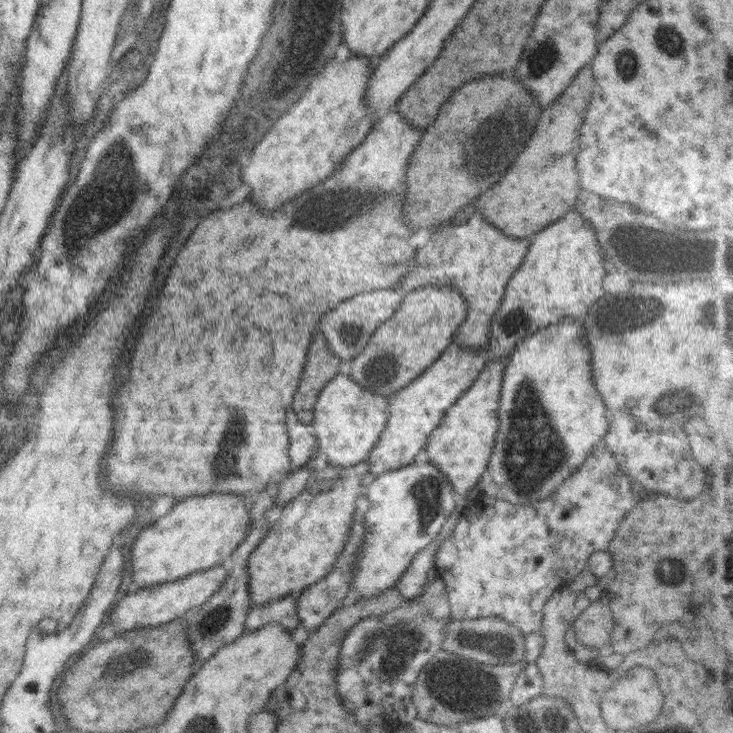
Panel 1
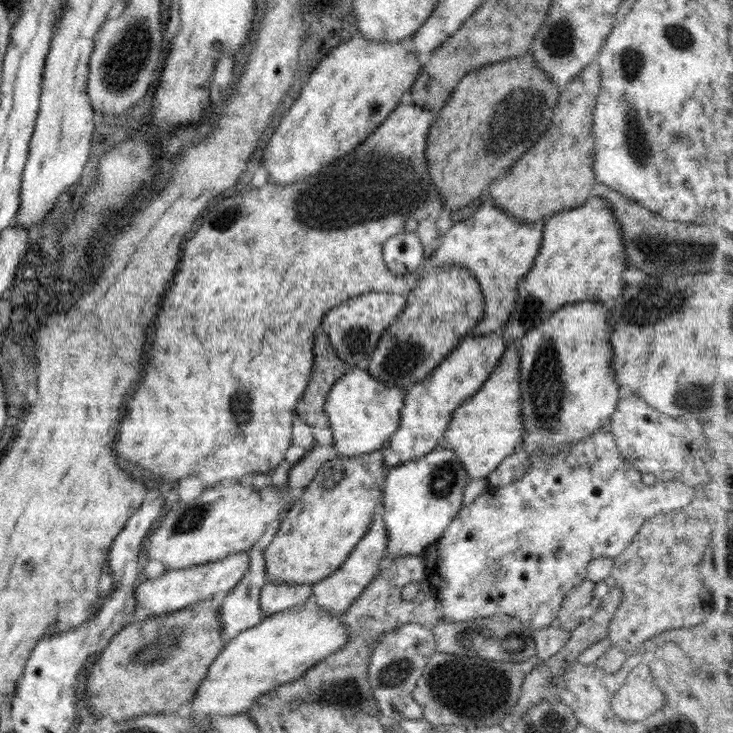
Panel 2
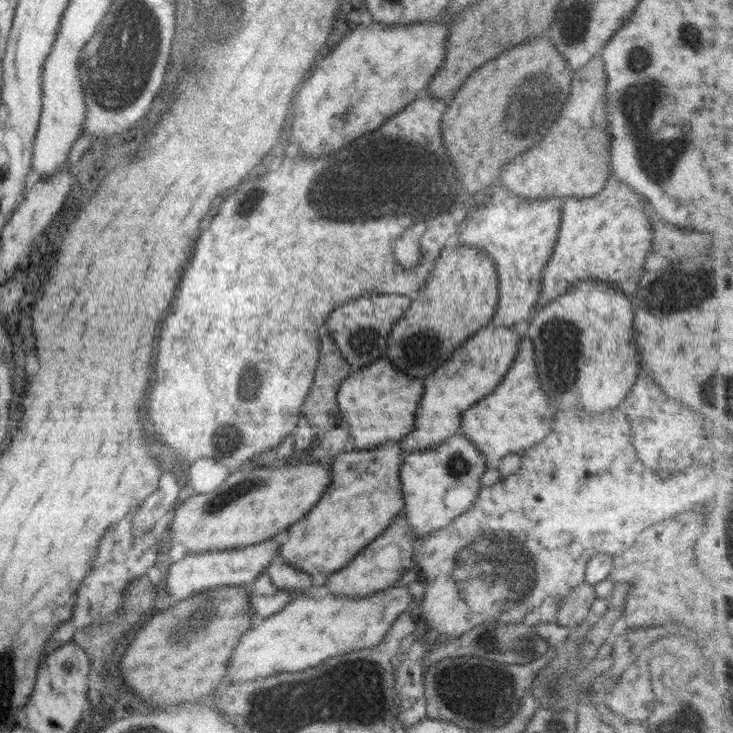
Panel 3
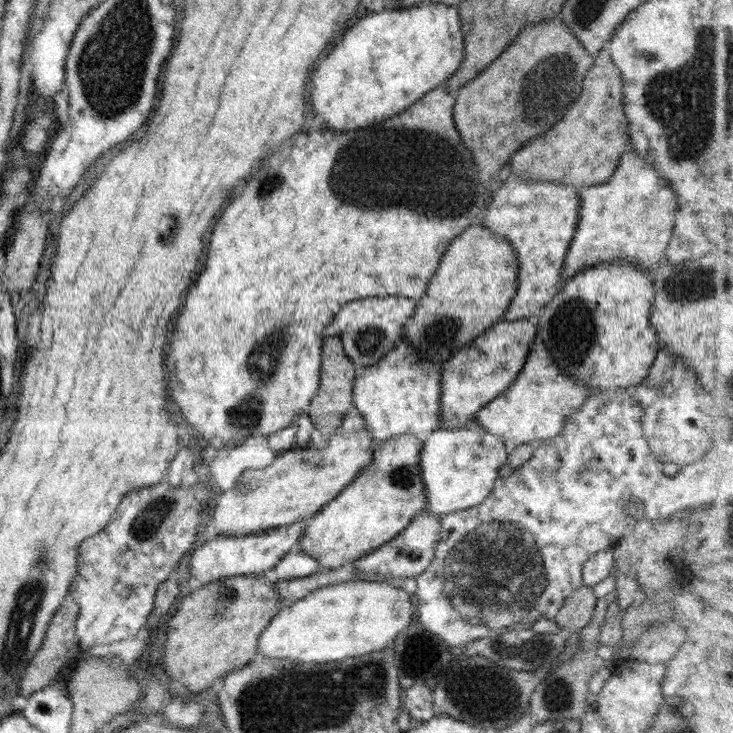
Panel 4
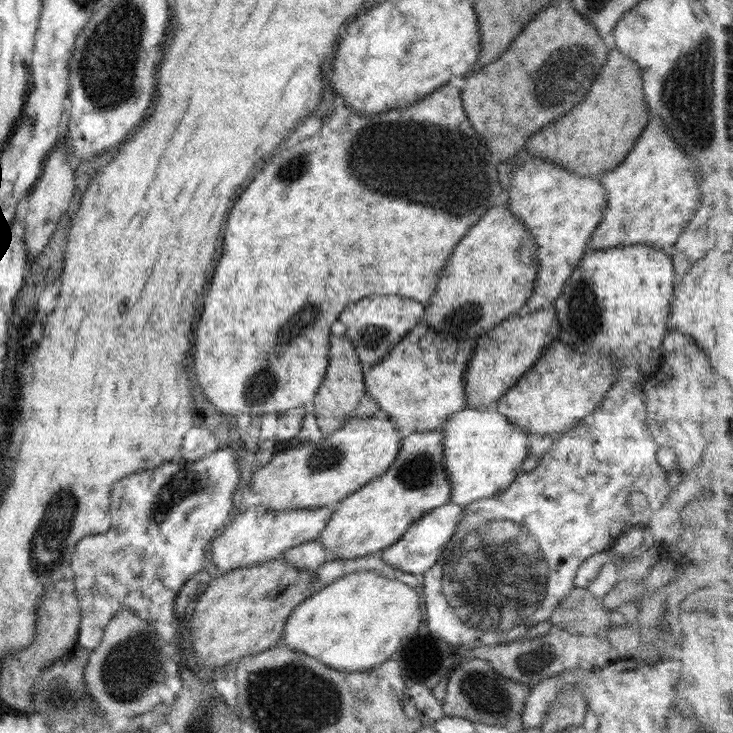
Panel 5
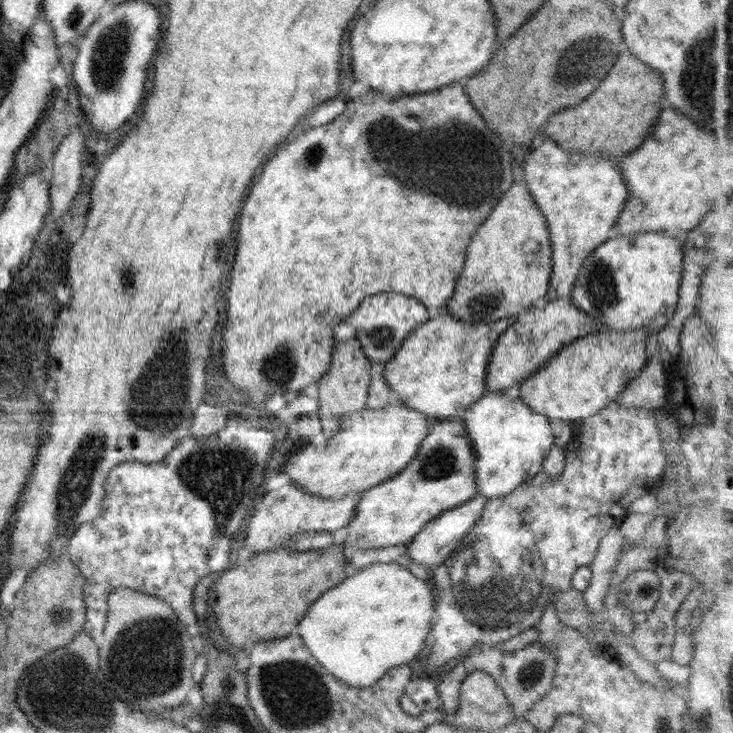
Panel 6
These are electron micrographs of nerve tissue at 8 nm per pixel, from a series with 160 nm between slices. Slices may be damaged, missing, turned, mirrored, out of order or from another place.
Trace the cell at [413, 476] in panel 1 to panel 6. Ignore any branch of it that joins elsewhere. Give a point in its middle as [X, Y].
[510, 440]

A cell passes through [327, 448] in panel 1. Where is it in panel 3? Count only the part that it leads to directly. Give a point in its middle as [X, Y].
[377, 403]

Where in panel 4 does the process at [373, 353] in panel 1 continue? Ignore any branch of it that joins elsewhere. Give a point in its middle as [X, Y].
[479, 275]

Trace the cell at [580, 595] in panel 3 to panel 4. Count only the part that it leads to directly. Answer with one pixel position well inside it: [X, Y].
[575, 614]

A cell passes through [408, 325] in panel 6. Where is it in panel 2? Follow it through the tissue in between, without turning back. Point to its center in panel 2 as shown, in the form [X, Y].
[355, 327]

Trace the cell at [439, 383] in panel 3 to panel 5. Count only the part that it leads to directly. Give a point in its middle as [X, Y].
[504, 353]

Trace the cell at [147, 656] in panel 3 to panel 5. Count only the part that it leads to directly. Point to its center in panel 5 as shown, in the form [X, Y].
[241, 613]

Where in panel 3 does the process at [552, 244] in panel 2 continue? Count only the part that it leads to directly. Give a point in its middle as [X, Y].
[606, 238]

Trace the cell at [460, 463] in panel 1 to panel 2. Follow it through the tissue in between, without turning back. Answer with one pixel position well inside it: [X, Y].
[488, 427]

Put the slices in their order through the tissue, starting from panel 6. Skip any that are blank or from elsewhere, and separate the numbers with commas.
6, 5, 4, 3, 2, 1

